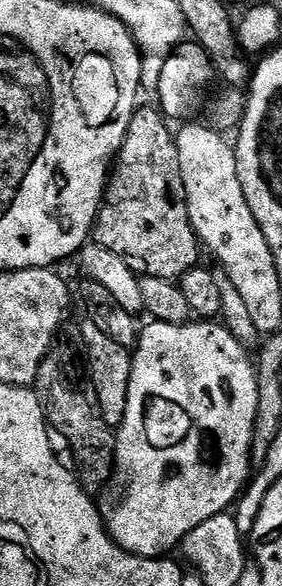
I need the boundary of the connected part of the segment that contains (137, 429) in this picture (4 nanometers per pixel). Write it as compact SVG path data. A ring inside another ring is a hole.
M152 321L149 322L149 324L149 327L146 328L145 331L143 328L143 330L139 332L134 348L134 354L132 355L132 376L130 377L130 393L128 394L128 400L126 401L126 413L124 414L124 419L120 422L119 428L114 435L114 466L112 469L112 475L102 494L99 496L98 506L100 508L100 517L104 521L104 527L108 530L108 538L111 542L118 544L123 551L129 551L132 555L141 555L147 559L159 559L172 553L172 550L176 551L177 548L181 546L183 540L193 529L195 529L196 526L202 525L204 521L208 521L215 515L227 512L240 498L250 479L250 468L252 467L252 462L250 461L250 445L252 444L252 438L254 437L254 421L258 417L258 405L262 400L260 397L260 381L258 378L257 368L254 366L253 360L252 363L248 360L247 355L244 353L245 348L234 340L233 336L225 326L216 321L189 321L186 323L158 323Z

